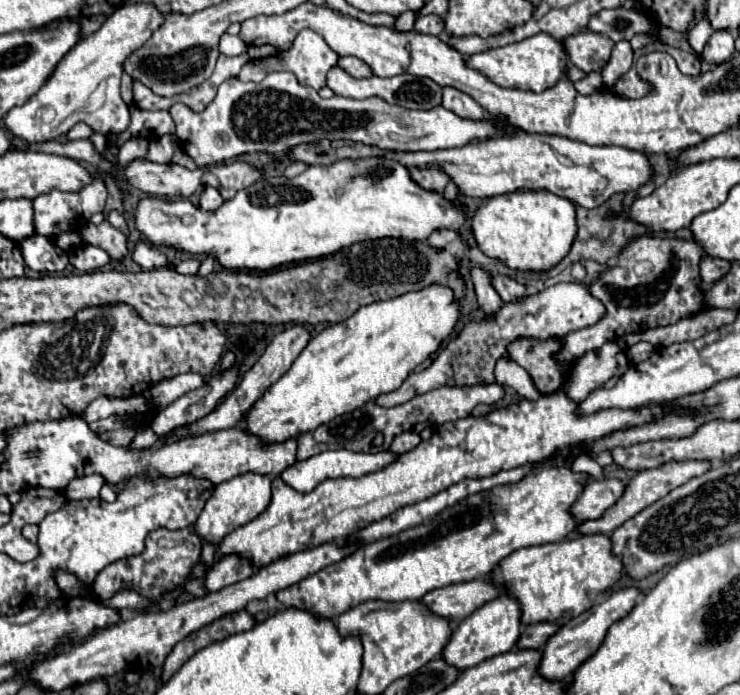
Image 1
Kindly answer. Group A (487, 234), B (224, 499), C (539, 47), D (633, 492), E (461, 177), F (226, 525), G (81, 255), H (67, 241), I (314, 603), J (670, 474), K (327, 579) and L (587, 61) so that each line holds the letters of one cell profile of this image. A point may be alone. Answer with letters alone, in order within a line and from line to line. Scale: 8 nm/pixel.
A
B F
C
D J
E
G
H
I K
L

